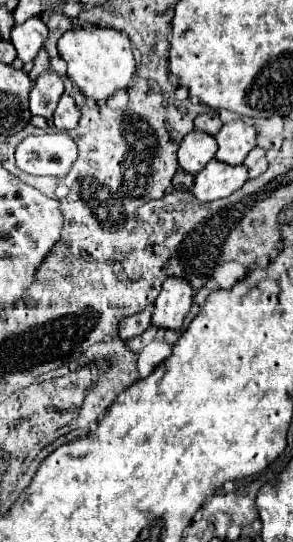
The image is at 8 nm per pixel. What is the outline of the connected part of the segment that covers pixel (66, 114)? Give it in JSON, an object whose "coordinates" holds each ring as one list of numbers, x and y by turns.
{"coordinates":[[63,94,55,114,53,114,53,124,57,130,73,130,79,124,79,108,75,104,75,100,69,94]]}

